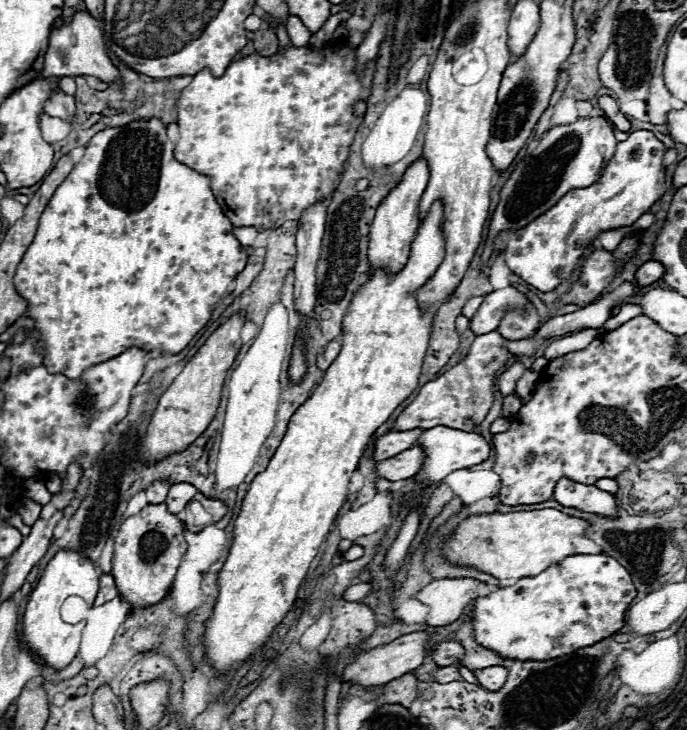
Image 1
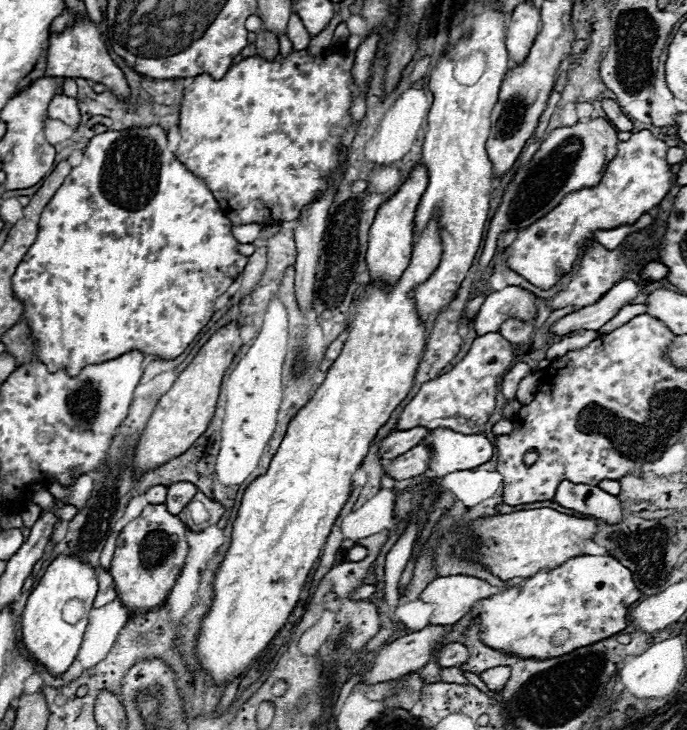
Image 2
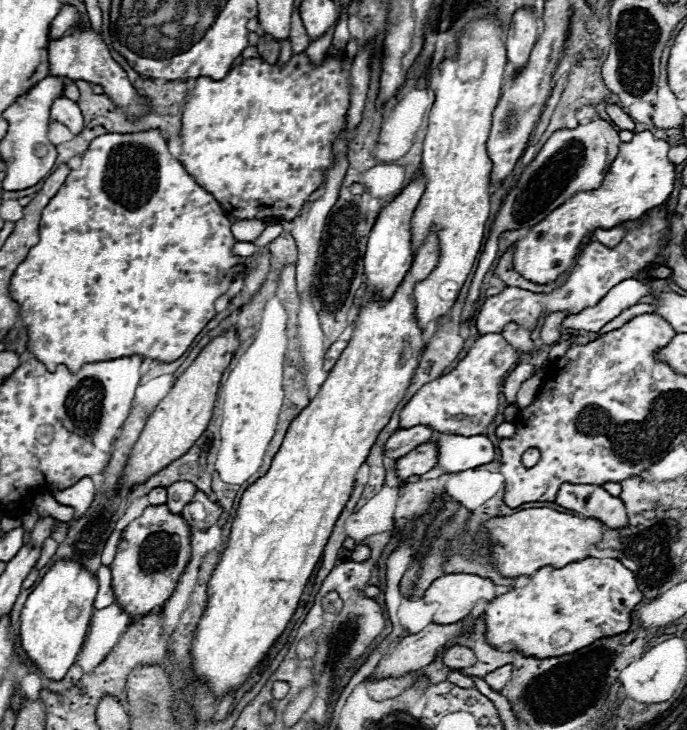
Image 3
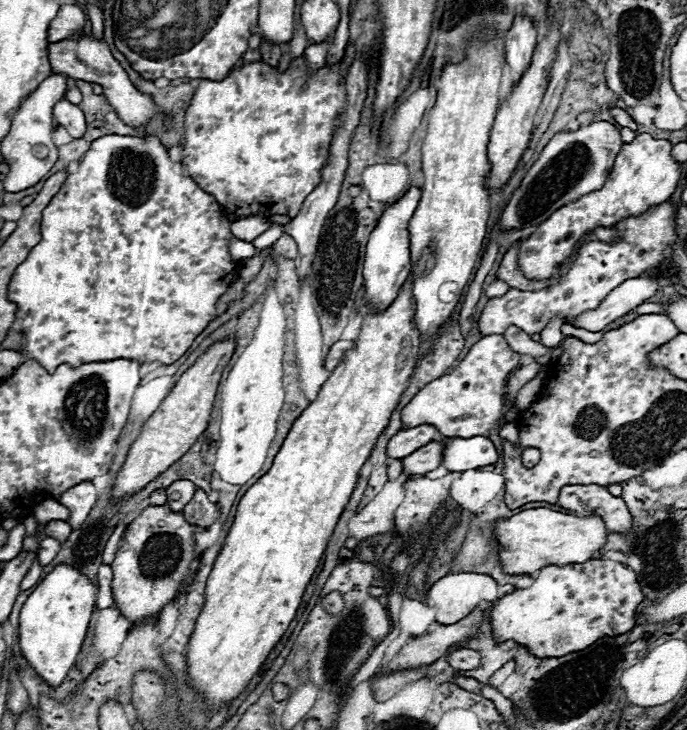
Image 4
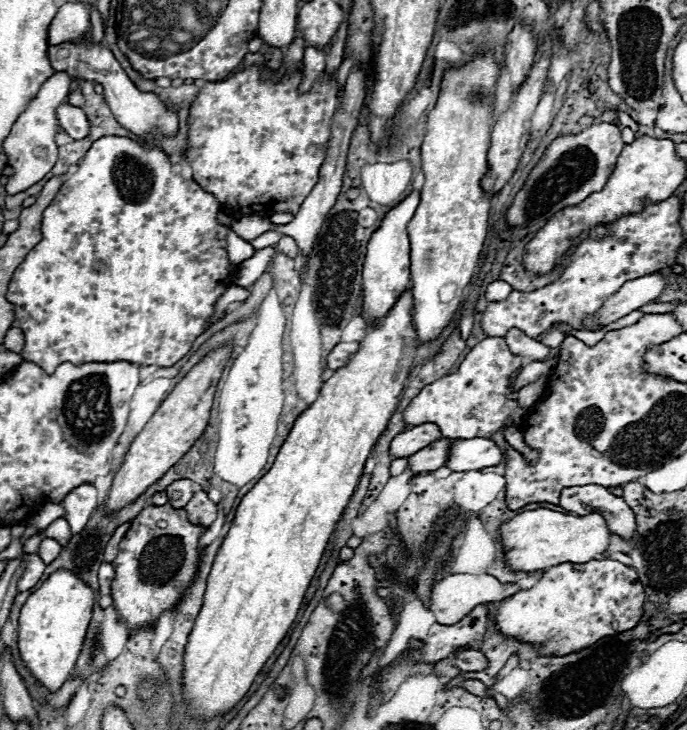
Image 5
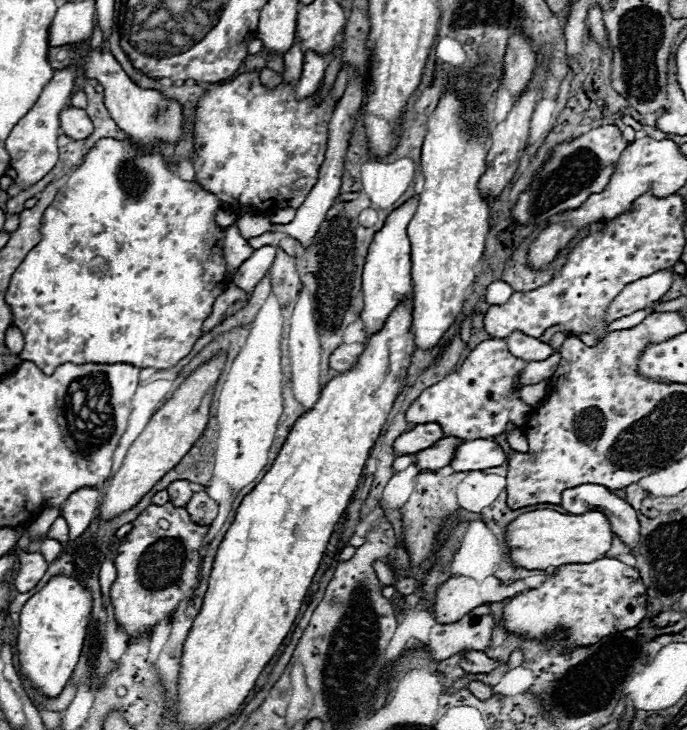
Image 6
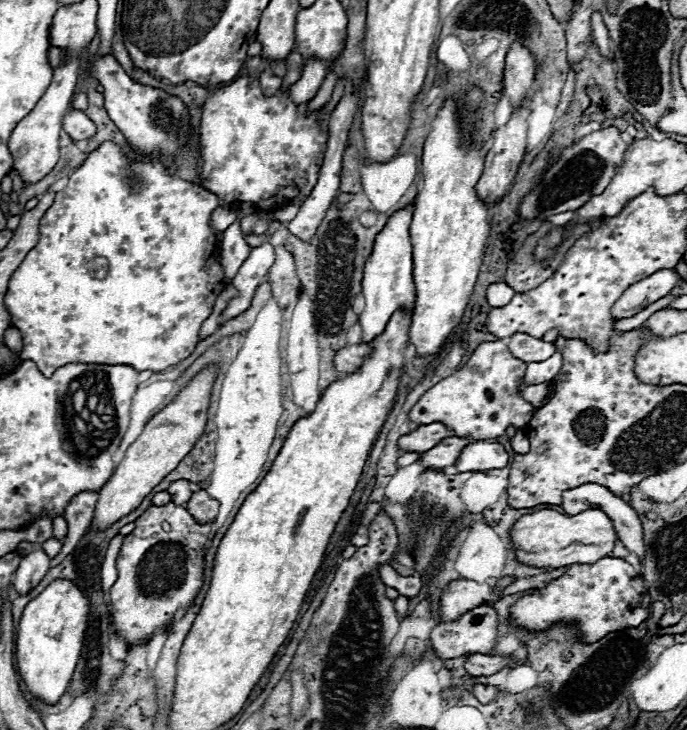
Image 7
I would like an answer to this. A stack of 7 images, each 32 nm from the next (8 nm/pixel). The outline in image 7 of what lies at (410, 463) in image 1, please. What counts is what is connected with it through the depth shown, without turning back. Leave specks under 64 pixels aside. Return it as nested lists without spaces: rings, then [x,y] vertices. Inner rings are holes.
[[[450,436],[450,438],[444,438],[440,440],[434,448],[426,450],[420,454],[420,462],[426,466],[426,468],[432,468],[432,470],[440,470],[440,468],[446,468],[446,466],[452,466],[462,448],[466,444],[470,444],[472,440],[468,438],[458,438],[458,436]]]

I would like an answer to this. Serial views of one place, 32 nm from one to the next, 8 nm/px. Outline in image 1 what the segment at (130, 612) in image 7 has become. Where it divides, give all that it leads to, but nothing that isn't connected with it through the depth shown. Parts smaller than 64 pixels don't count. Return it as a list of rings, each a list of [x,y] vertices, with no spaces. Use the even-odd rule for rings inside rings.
[[[148,504],[138,514],[126,518],[114,536],[112,558],[112,576],[116,580],[120,596],[132,608],[160,602],[170,592],[184,554],[184,524],[168,512],[166,504]]]

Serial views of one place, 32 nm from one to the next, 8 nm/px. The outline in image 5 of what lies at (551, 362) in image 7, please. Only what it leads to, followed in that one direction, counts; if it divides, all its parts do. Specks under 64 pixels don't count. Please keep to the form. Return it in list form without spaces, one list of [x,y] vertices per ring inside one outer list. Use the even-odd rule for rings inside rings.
[[[556,356],[550,358],[548,362],[530,362],[530,364],[526,364],[524,368],[520,368],[518,374],[514,376],[512,384],[510,384],[512,394],[516,394],[522,386],[538,380],[540,376],[548,376],[548,374],[550,374],[550,368],[554,368],[554,364],[558,364],[558,358],[556,358]]]

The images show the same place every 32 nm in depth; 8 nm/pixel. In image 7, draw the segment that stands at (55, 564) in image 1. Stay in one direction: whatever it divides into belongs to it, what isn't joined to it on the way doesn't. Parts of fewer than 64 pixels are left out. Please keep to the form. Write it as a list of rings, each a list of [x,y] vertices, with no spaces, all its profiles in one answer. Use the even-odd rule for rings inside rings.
[[[64,578],[50,582],[44,592],[26,604],[16,634],[16,660],[18,674],[34,698],[54,704],[66,692],[80,658],[82,640],[88,626],[88,612],[88,596],[74,582]]]

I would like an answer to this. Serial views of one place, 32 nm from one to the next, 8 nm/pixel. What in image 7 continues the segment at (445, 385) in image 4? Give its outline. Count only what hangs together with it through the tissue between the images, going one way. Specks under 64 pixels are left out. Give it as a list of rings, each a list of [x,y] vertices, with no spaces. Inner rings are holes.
[[[502,340],[482,342],[468,362],[452,376],[444,378],[412,406],[408,418],[416,424],[426,424],[426,420],[438,420],[454,436],[470,440],[488,440],[506,434],[508,426],[524,428],[530,422],[534,406],[530,406],[520,396],[520,384],[526,370],[526,362],[514,358]]]

